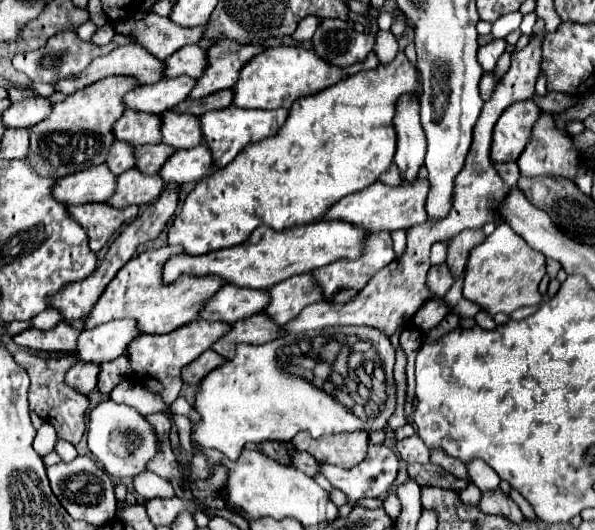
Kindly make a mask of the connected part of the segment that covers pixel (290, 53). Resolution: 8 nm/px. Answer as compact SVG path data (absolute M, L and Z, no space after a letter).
M276 46L266 48L266 52L256 54L238 76L238 82L232 86L234 98L232 106L236 108L260 108L260 110L274 110L274 108L290 108L294 100L316 94L338 80L356 74L362 70L373 70L378 67L379 61L374 51L371 51L363 62L352 64L348 68L336 68L332 64L326 64L320 56L316 56L312 50L300 48L300 46Z

